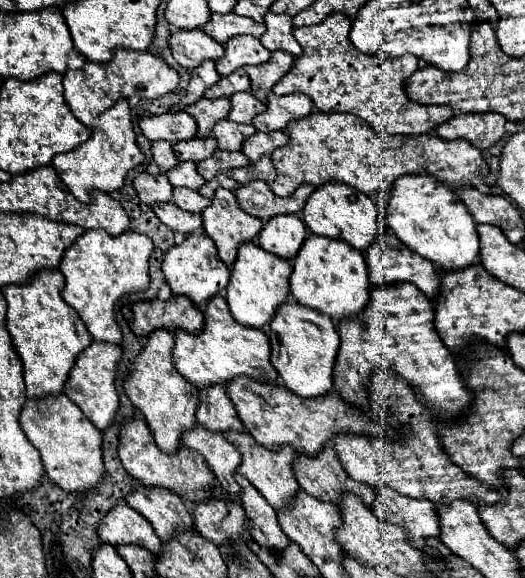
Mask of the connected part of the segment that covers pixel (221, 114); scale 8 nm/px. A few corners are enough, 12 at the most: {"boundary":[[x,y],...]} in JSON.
{"boundary":[[207,100],[183,108],[197,120],[197,136],[209,138],[231,102]]}

